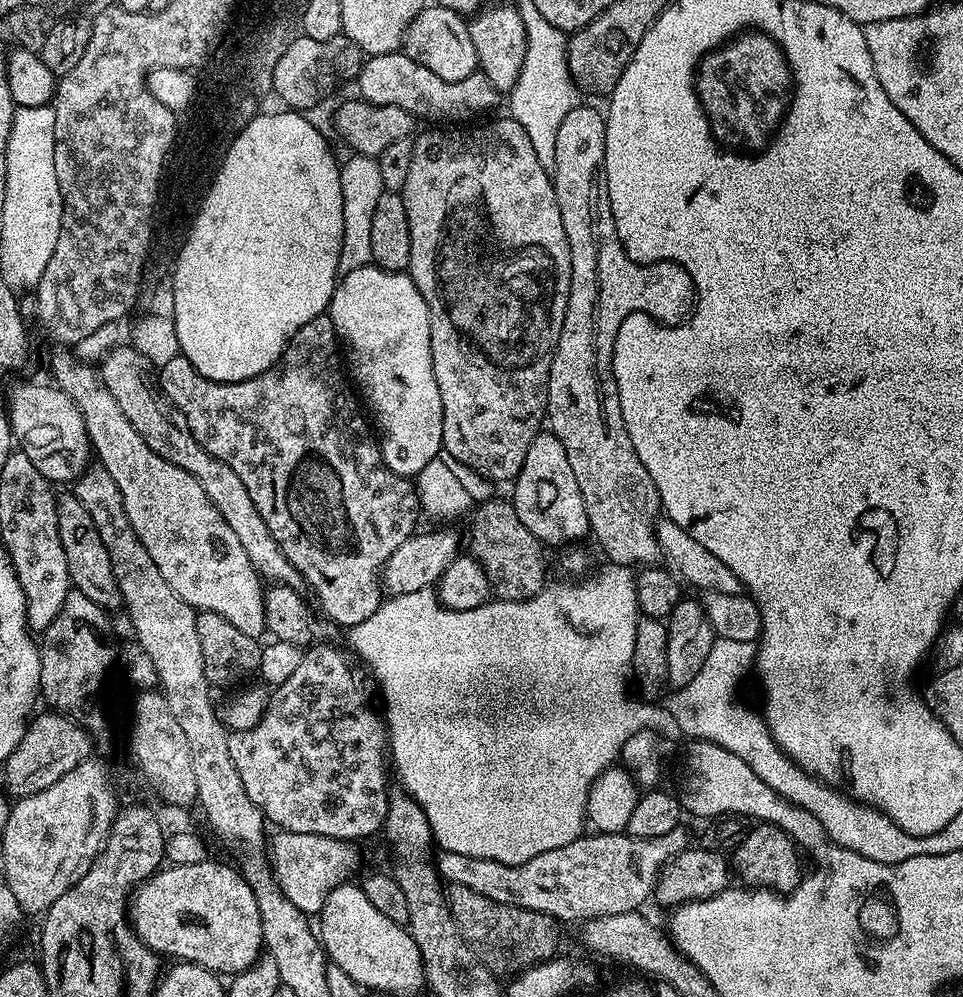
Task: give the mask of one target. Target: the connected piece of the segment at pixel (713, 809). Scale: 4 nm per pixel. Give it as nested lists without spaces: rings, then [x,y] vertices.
[[[692,740],[687,744],[686,776],[680,792],[678,791],[681,807],[687,813],[690,811],[696,816],[704,816],[703,818],[722,815],[739,815],[744,818],[750,816],[755,821],[777,825],[795,841],[797,847],[810,850],[817,867],[830,866],[834,863],[834,857],[843,854],[844,848],[829,840],[822,822],[814,814],[801,807],[794,807],[788,800],[780,798],[766,782],[758,778],[758,774],[742,758],[714,743]]]

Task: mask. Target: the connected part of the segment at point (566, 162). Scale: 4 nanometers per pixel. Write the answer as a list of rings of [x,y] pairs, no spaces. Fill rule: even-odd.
[[[577,106],[562,120],[562,126],[558,128],[558,142],[554,146],[554,166],[551,171],[554,173],[554,187],[558,198],[558,210],[562,210],[562,226],[566,230],[566,238],[570,246],[570,266],[572,267],[572,277],[570,278],[570,294],[568,295],[568,305],[566,314],[562,322],[560,337],[556,343],[556,348],[552,351],[552,365],[548,375],[548,410],[546,413],[547,423],[550,431],[560,439],[562,446],[566,450],[566,458],[570,462],[570,470],[574,470],[574,479],[578,482],[578,490],[582,490],[582,502],[586,506],[586,518],[591,535],[596,535],[596,540],[600,543],[602,551],[608,555],[607,559],[614,564],[626,564],[629,566],[656,566],[661,563],[662,555],[659,546],[659,539],[656,536],[656,527],[662,516],[662,505],[660,495],[654,486],[654,478],[642,466],[638,454],[634,450],[634,442],[630,442],[630,434],[626,434],[626,426],[622,422],[622,406],[618,402],[618,386],[614,378],[612,369],[612,347],[618,334],[618,326],[635,312],[647,312],[649,314],[660,314],[665,312],[668,316],[680,316],[676,318],[687,318],[692,315],[692,310],[696,302],[696,285],[692,282],[692,274],[681,264],[671,262],[657,262],[654,264],[636,264],[624,253],[624,244],[618,238],[618,230],[614,226],[614,214],[610,206],[610,194],[608,193],[608,179],[604,173],[604,155],[606,154],[606,142],[604,141],[604,125],[606,116],[603,111],[596,108],[584,108]]]

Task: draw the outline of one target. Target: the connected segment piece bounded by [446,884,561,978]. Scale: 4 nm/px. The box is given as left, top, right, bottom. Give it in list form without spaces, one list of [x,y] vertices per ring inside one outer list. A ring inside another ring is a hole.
[[[448,884],[446,899],[462,938],[476,958],[491,972],[501,977],[513,978],[535,964],[544,963],[557,955],[561,925],[552,916],[538,910],[494,902],[486,898],[486,894],[470,890],[470,886]]]

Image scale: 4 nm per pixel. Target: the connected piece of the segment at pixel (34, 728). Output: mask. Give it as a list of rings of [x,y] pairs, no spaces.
[[[48,710],[45,716],[38,716],[29,723],[28,729],[22,734],[22,742],[18,742],[18,746],[14,746],[12,753],[2,761],[4,784],[8,787],[6,792],[9,797],[38,794],[38,790],[54,786],[58,778],[77,768],[89,755],[89,733],[71,716],[55,710]]]

